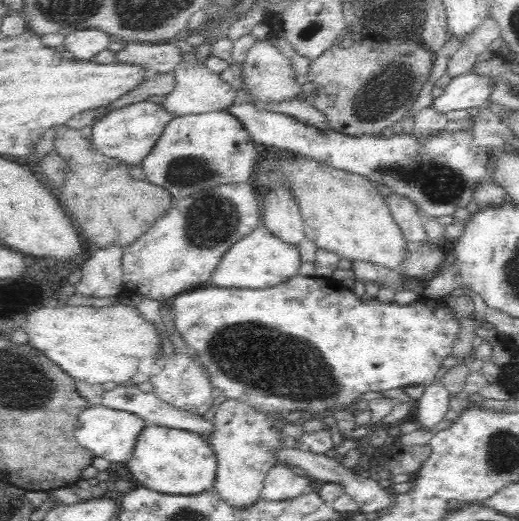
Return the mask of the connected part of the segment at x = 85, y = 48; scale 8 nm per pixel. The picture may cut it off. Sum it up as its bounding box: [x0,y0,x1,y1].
[62,29,110,61]

